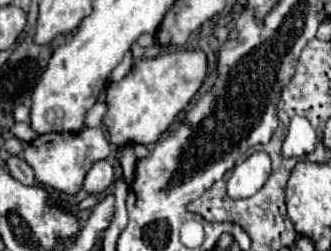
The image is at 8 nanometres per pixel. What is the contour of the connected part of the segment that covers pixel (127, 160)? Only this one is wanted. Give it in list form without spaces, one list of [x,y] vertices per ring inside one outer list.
[[[133,146],[131,148],[119,148],[119,154],[121,154],[119,162],[123,168],[123,180],[129,186],[129,180],[133,180],[133,168],[137,166],[137,156],[133,152]]]

